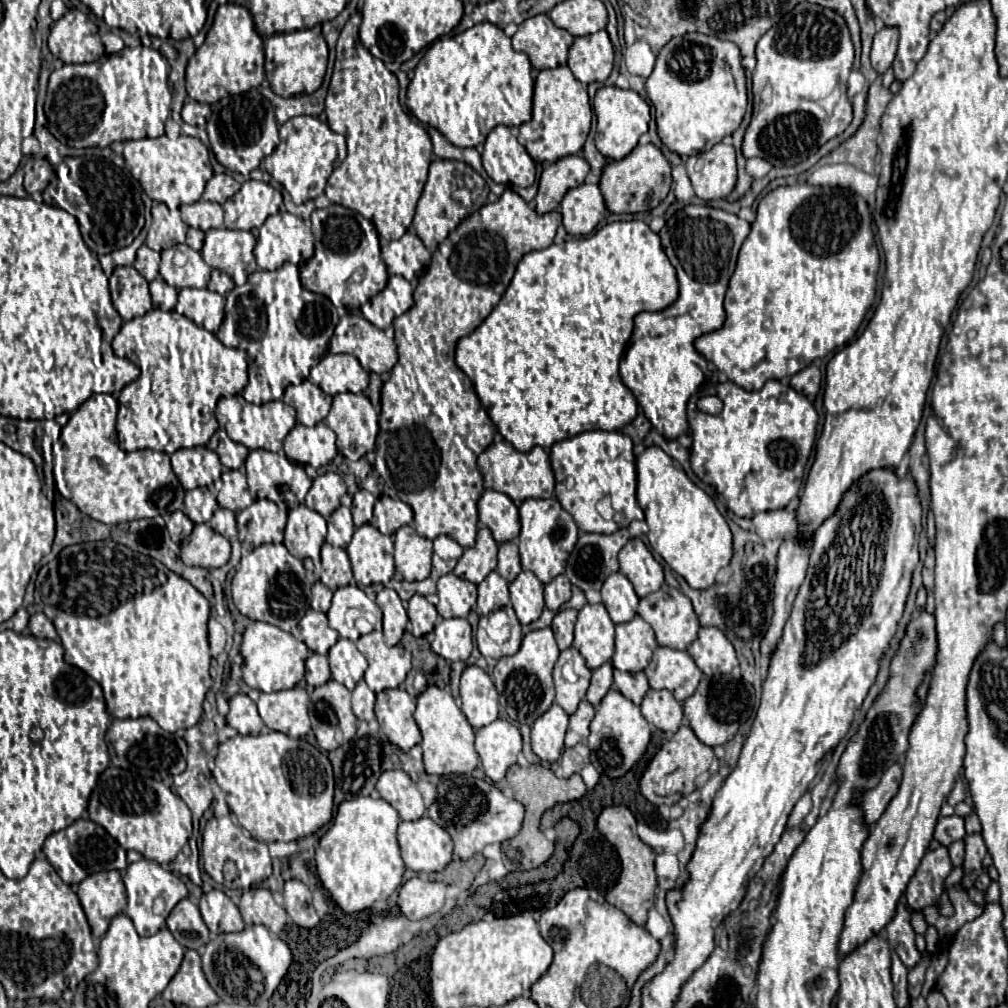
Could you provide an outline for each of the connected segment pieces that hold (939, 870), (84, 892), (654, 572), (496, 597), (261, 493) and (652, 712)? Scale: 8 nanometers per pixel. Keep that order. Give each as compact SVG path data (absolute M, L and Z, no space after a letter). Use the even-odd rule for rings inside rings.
M939 846L937 850L927 850L905 890L907 904L913 910L937 904L943 892L943 880L949 876L949 872L951 872L951 860L945 846Z
M119 870L87 876L79 884L77 896L81 900L95 938L101 938L107 932L111 918L127 906L125 886Z
M631 538L619 552L619 570L631 580L639 598L663 586L663 568L647 550L643 540Z
M491 572L481 584L477 584L477 588L479 588L479 596L477 596L475 612L479 616L487 616L489 612L509 604L507 580L503 580L497 572Z
M251 450L245 460L248 488L254 500L267 499L275 502L281 510L291 510L305 500L311 488L311 478L305 474L303 466L289 462L283 454L273 454L267 450Z
M651 688L643 696L641 712L649 724L653 724L655 728L659 728L667 734L677 732L677 728L683 720L683 708L669 690L653 690Z

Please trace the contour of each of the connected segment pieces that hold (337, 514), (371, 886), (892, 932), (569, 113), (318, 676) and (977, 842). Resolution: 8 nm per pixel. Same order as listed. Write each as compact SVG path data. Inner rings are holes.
M339 506L327 520L327 542L339 548L345 548L355 532L353 526L353 518L351 518L351 510L347 506Z
M359 796L355 800L345 800L339 804L333 826L319 840L319 846L315 850L315 862L322 887L329 890L329 894L343 912L353 914L365 909L386 912L396 905L398 889L403 882L403 872L405 872L405 864L399 854L398 826L399 812L383 798Z
M899 902L893 920L885 926L887 940L907 968L913 968L921 960L921 952L915 946L915 930L911 928L911 912Z
M563 64L541 70L535 78L533 90L533 118L519 126L519 138L535 162L555 162L563 156L577 154L591 126L591 104L587 88Z
M311 652L305 660L305 680L309 686L321 686L331 680L331 670L327 656Z
M969 834L965 838L965 860L963 860L963 872L969 874L973 870L981 870L981 860L987 854L985 842L981 834Z

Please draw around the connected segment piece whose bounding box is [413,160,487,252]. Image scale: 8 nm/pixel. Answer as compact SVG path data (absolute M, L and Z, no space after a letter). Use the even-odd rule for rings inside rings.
M433 160L429 166L429 180L423 188L423 194L417 202L417 212L413 218L413 228L415 234L421 238L421 242L425 244L425 248L429 248L429 252L435 252L437 246L441 244L441 240L445 240L445 236L449 236L451 230L457 228L457 224L469 216L473 210L477 210L479 206L483 206L487 202L487 194L485 194L485 186L481 188L481 180L475 180L475 170L471 166L467 166L465 162L459 160ZM457 188L467 188L471 190L473 196L473 206L465 208L461 204L457 204L451 194ZM481 202L481 204L477 204Z

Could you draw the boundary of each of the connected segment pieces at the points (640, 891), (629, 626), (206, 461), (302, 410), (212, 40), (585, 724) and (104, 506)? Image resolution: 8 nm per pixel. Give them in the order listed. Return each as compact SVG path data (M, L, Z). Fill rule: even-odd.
M607 806L601 810L597 818L599 832L617 848L617 854L621 856L621 874L617 884L607 892L607 900L621 908L637 926L643 926L647 922L647 910L655 904L655 888L657 888L657 876L655 876L655 852L651 846L643 844L635 832L635 818L629 812L627 806Z
M637 614L633 620L615 626L615 654L613 666L623 672L639 672L649 664L657 648L653 628Z
M208 449L207 452L203 454L203 466L205 466L205 470L207 470L209 474L211 474L211 478L213 478L213 482L209 482L209 484L201 484L201 486L197 486L197 487L209 487L213 485L215 479L221 478L219 474L222 474L223 471L223 466L217 454Z
M303 380L299 385L290 385L285 389L283 402L297 410L297 420L305 426L319 424L331 410L331 396L321 392L317 384Z
M223 4L219 6L213 26L201 48L189 58L187 64L187 94L191 100L213 104L225 96L235 96L259 86L265 80L263 68L263 40L253 28L253 16L245 6Z
M581 700L577 710L569 716L569 728L567 728L567 736L565 736L565 746L567 748L587 740L589 724L591 724L593 716L595 716L595 708L587 700Z
M111 394L91 396L61 428L61 440L52 447L57 491L103 524L173 514L183 506L185 490L173 474L170 455L152 449L122 450L115 432L117 406Z

